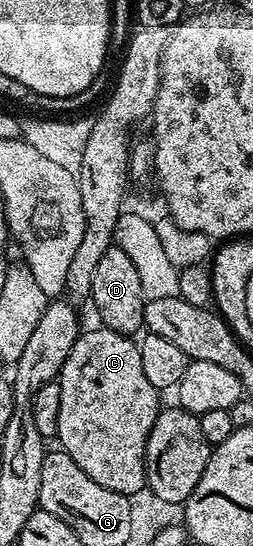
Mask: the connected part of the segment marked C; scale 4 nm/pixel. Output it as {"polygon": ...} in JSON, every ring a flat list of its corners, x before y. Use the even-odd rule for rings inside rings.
{"polygon":[[95,327,89,332,81,331,60,371,55,439,60,440,62,451,74,458,98,486,132,498,135,492,143,493,148,483,144,455,154,418,158,418,162,407,161,393,150,386,142,371,139,343,131,335]]}

